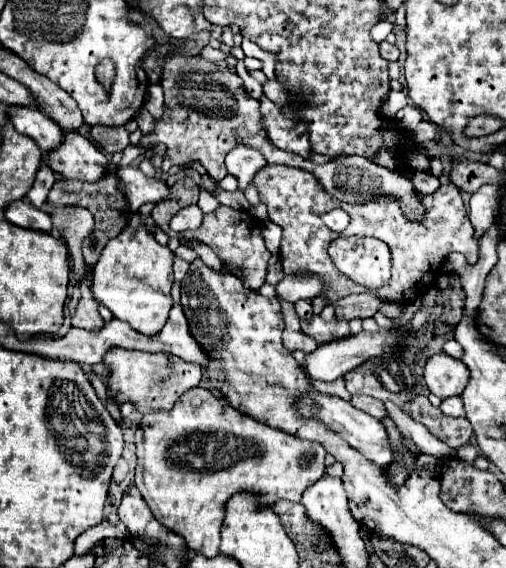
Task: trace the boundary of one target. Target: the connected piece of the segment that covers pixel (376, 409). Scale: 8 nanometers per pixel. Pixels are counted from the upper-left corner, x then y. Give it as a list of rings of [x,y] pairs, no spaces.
[[[352,395],[352,401],[350,401],[356,409],[360,409],[360,411],[364,411],[364,413],[370,413],[372,417],[376,417],[376,419],[382,419],[382,417],[386,417],[388,413],[386,413],[386,407],[384,407],[384,403],[382,401],[378,401],[378,399],[374,399],[374,397],[366,397],[366,395]]]

